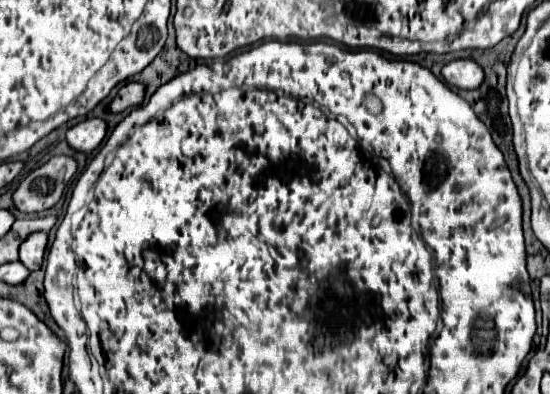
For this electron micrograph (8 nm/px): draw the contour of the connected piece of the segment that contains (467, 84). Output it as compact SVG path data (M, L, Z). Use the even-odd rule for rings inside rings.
M461 58L453 60L443 68L443 78L447 84L463 88L463 90L473 90L479 88L485 80L483 68L473 60L473 58Z

